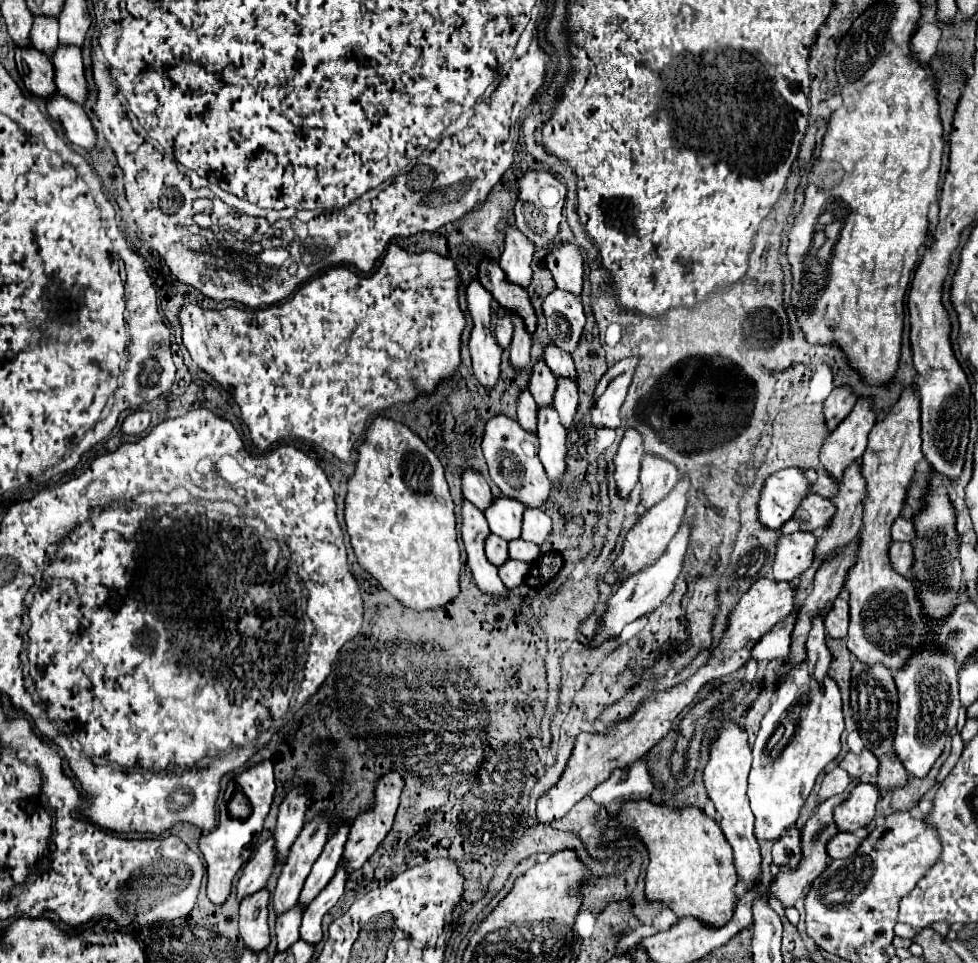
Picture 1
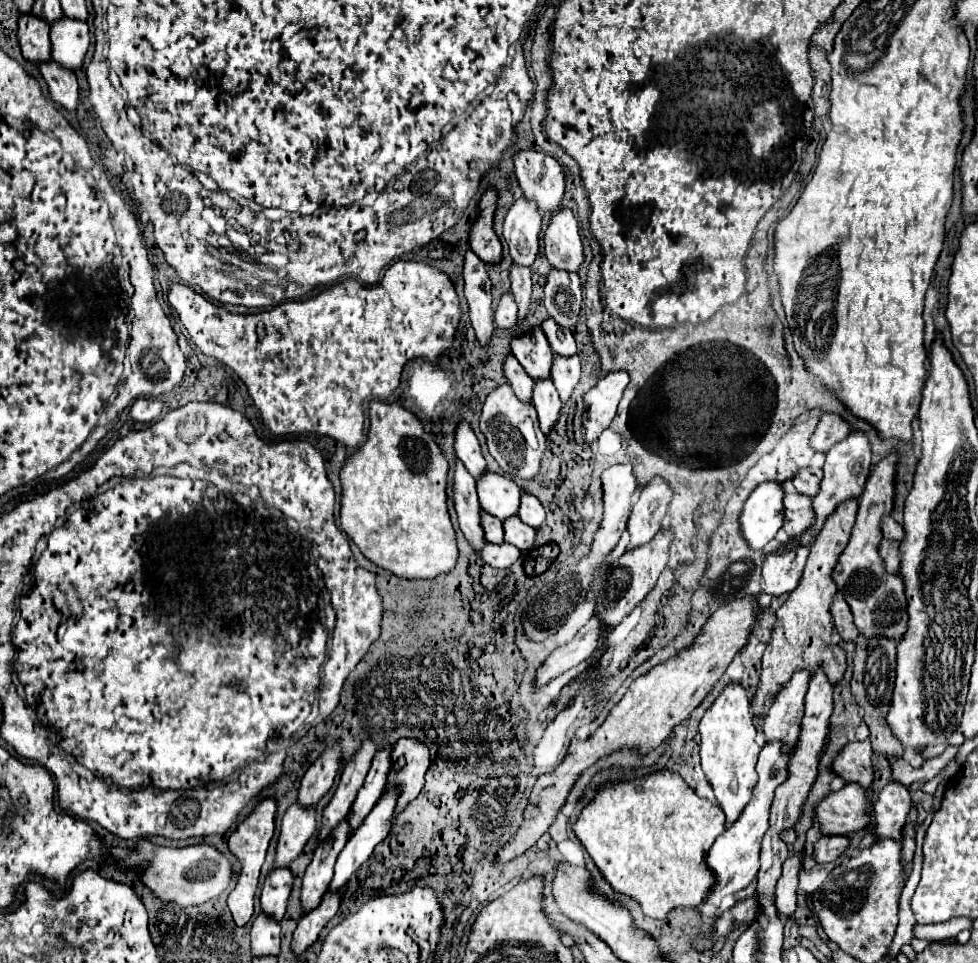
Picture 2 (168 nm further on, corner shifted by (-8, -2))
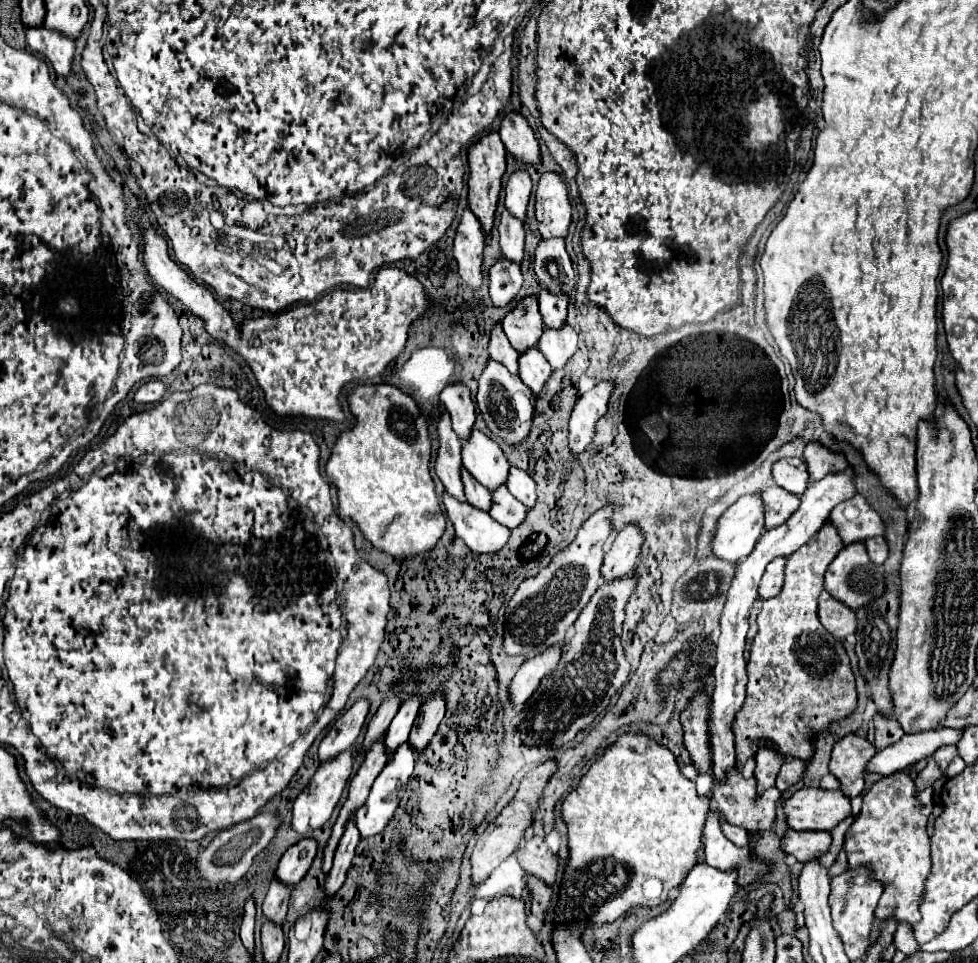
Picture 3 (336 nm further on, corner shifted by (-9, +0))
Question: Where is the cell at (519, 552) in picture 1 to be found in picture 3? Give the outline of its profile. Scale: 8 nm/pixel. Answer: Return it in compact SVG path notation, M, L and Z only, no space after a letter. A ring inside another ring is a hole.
M500 484L496 490L492 490L490 514L500 524L514 530L526 518L526 506L522 502L516 502L516 498L512 498L512 494L508 494L508 488L504 484Z

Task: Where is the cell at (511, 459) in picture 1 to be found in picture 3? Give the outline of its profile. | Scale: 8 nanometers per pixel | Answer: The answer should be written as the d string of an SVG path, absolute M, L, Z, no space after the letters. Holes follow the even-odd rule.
M488 360L484 372L478 378L478 394L476 394L476 402L478 408L488 424L488 428L498 434L500 438L504 438L508 444L520 444L522 440L526 440L530 424L532 424L532 412L534 412L534 394L532 390L528 390L528 386L524 386L524 382L520 382L518 376L510 374L508 368L496 360Z

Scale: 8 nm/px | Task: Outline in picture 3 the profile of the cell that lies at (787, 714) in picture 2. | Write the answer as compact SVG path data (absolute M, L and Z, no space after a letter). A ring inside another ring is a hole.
M760 750L760 754L756 756L756 770L754 770L754 778L758 784L756 786L758 796L764 790L774 786L782 762L784 762L784 758L780 758L780 754L776 754L774 750Z

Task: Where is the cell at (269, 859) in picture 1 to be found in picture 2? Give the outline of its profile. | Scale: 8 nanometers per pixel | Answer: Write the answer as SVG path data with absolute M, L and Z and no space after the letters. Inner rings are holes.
M293 804L287 808L281 822L281 836L275 850L275 862L271 870L289 868L289 864L303 852L307 840L315 834L315 806L301 808Z

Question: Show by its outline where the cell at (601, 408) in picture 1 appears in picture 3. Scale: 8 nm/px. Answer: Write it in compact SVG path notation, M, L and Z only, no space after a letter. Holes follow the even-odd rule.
M600 382L590 392L578 398L568 424L568 448L572 456L578 456L590 446L594 438L594 426L600 414L606 414L610 392L612 392L612 384Z

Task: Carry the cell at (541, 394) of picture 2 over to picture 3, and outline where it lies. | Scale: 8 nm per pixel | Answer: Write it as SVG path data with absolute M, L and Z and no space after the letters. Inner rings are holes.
M528 348L526 352L520 352L518 376L526 386L530 386L530 390L534 390L534 394L542 390L550 374L552 374L552 368L548 366L548 360L538 348Z

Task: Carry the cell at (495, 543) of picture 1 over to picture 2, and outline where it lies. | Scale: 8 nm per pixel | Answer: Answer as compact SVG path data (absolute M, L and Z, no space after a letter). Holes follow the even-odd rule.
M481 512L481 524L483 524L483 530L487 534L487 540L491 544L503 544L503 522L501 520L495 520L495 516L487 516L485 512Z

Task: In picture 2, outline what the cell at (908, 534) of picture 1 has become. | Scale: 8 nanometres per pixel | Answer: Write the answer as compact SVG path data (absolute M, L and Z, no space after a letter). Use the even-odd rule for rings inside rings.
M885 516L885 518L881 520L881 530L883 530L883 536L885 536L885 538L903 540L903 526L897 524L891 516Z

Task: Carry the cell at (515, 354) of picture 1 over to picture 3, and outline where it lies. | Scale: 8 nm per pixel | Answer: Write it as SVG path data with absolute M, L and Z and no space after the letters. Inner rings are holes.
M506 208L500 214L500 248L502 254L512 258L512 262L522 262L524 260L524 228L522 222L512 216Z

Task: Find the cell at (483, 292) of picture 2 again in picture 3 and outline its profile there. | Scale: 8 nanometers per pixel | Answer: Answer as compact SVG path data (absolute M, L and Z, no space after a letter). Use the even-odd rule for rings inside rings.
M466 208L454 238L454 258L458 262L460 276L474 290L478 290L482 284L482 250L484 230L474 212Z

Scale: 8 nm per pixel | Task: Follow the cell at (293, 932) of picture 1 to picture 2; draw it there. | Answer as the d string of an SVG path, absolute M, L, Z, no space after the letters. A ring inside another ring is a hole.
M343 820L339 828L335 828L333 836L329 836L327 842L323 842L313 852L313 860L307 866L305 876L303 876L301 916L307 916L321 904L321 898L327 892L327 884L331 882L331 876L333 876L335 860L345 844L347 844L347 820Z

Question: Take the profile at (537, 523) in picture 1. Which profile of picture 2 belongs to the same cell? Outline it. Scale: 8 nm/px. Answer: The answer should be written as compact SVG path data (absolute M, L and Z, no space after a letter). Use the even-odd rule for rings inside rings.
M523 494L521 496L521 508L519 508L519 518L531 526L531 528L541 528L541 524L545 522L545 510L541 506L541 502L531 496L531 494Z

